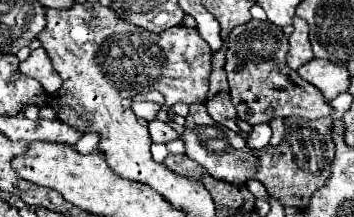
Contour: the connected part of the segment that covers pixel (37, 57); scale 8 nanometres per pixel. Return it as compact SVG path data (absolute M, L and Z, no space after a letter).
M42 47L32 51L30 57L18 65L16 75L24 75L24 77L36 79L44 87L46 93L56 93L60 89L60 85L62 85L62 79L54 71L48 53Z

